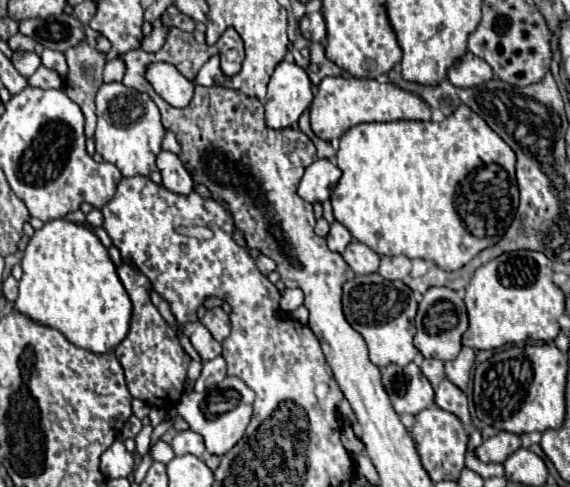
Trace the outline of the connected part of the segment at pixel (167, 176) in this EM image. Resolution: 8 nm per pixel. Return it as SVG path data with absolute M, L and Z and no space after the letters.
M162 150L156 158L156 164L158 164L158 172L162 174L162 184L168 190L178 192L178 194L192 192L194 182L192 182L188 170L184 168L184 164L180 162L180 158L176 154Z

